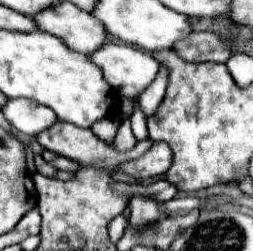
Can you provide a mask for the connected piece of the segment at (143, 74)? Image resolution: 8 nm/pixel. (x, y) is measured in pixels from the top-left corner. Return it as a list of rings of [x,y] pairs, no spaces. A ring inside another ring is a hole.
[[[106,42],[106,46],[100,46],[88,58],[102,70],[106,82],[128,98],[144,92],[160,68],[150,52],[114,42]]]

